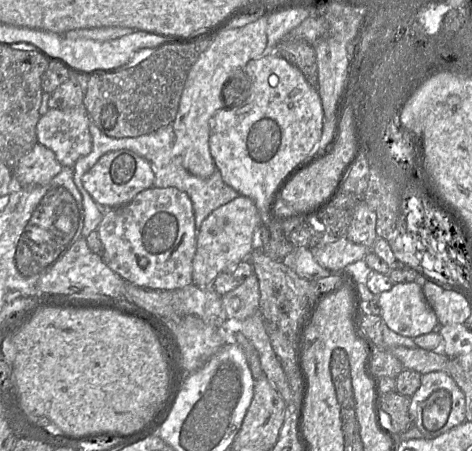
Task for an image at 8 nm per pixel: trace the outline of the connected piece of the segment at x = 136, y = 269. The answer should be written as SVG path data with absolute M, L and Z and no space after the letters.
M174 187L145 189L128 204L109 208L97 232L104 246L103 261L126 282L158 290L176 290L193 283L198 229L186 192Z

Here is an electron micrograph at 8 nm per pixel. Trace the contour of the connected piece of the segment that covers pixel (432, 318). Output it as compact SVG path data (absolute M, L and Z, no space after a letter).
M417 282L393 283L389 290L377 295L376 300L380 308L381 320L399 335L413 339L431 331L439 332L439 327L443 326L439 325L434 311L424 297L421 285Z

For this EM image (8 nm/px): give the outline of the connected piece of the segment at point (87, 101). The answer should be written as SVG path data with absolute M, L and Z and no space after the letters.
M212 39L191 44L165 43L136 65L91 73L83 100L91 121L114 138L138 137L172 125L189 71L211 42Z

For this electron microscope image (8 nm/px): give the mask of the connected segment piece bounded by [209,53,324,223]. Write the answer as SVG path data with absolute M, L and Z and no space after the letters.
M264 53L261 57L250 60L241 72L244 76L245 98L240 103L235 100L231 106L226 105L212 117L210 153L225 183L239 195L254 201L262 223L272 223L268 216L271 200L275 200L283 189L288 176L296 169L302 169L322 136L323 107L317 88L307 82L298 67L276 53Z

